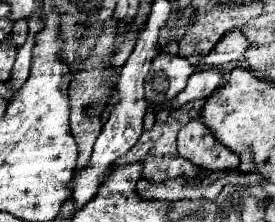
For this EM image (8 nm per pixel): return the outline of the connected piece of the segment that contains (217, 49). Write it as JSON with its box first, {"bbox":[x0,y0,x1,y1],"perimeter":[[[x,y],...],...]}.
{"bbox":[202,29,248,65],"perimeter":[[[232,29],[228,33],[224,33],[224,37],[214,45],[212,53],[208,53],[202,63],[224,65],[224,63],[240,61],[246,51],[248,51],[248,39],[246,39],[246,35],[240,29]]]}

